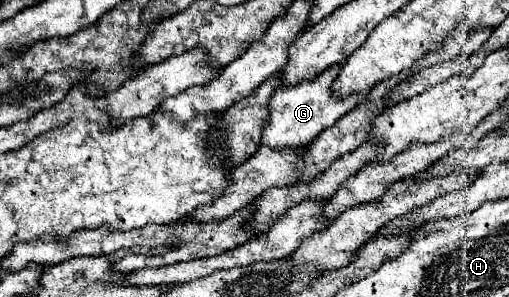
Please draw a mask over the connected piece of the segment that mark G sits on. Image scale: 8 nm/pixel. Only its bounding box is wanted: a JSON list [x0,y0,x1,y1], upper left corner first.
[261,66,369,150]

